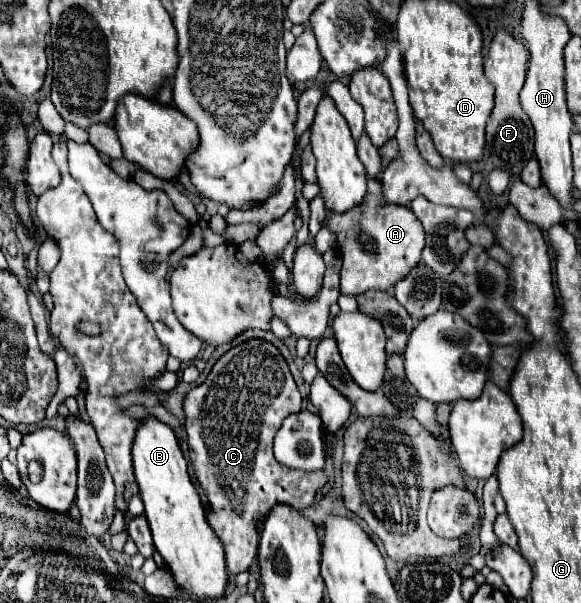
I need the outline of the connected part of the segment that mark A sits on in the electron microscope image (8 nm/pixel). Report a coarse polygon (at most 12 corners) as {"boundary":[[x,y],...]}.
{"boundary":[[364,201],[326,211],[342,257],[342,293],[388,291],[424,247],[412,209]]}

